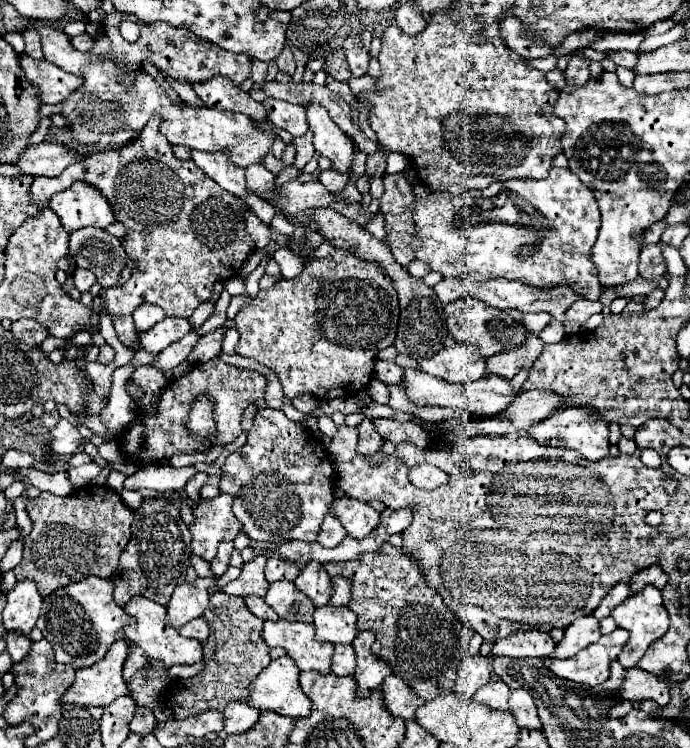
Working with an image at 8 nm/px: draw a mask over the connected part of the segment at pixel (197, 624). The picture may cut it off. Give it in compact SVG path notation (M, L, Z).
M200 616L200 618L194 618L194 620L190 620L188 624L184 624L182 628L178 628L178 632L182 634L182 636L188 636L188 638L196 638L196 640L200 640L200 642L206 642L206 638L208 638L208 624L206 624L206 620Z

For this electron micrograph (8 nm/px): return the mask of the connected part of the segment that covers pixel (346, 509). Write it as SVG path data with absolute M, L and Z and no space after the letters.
M352 496L334 500L330 508L338 516L338 520L344 524L348 534L358 540L368 536L380 524L380 514L370 504Z

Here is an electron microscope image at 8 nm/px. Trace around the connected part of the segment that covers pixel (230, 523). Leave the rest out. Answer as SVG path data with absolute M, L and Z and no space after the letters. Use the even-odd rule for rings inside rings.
M220 494L194 508L196 522L190 526L192 552L208 562L216 554L218 542L234 540L242 532L242 524L238 524L238 518L234 518L232 512L232 500L234 496Z

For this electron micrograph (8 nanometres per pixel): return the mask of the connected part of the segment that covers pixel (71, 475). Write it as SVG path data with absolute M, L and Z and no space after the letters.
M90 462L90 464L84 464L84 466L70 468L70 470L66 470L66 474L68 474L68 480L70 480L70 484L74 486L74 490L78 490L78 488L86 486L92 478L96 478L100 470L102 470L102 468L100 468L98 464Z

